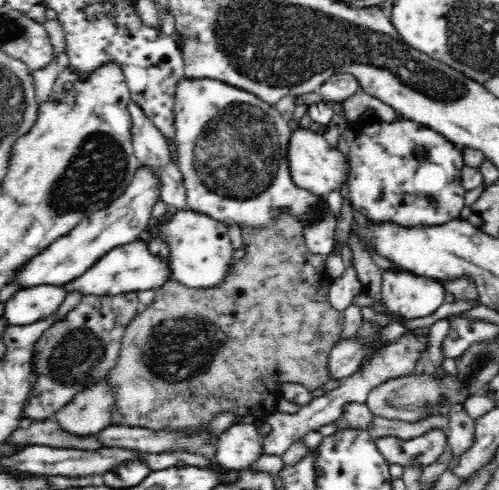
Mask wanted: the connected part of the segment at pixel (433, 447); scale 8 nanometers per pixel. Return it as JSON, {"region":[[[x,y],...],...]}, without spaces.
{"region":[[[431,430],[419,441],[379,436],[374,438],[373,443],[389,464],[403,467],[433,464],[448,447],[446,433],[442,430]]]}

